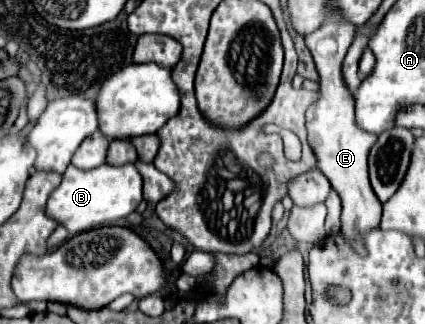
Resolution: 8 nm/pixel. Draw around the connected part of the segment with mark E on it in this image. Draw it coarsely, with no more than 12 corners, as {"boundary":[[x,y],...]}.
{"boundary":[[356,26],[306,36],[322,98],[308,142],[342,200],[342,234],[366,256],[382,204],[368,182],[378,134],[356,126],[342,60]]}

